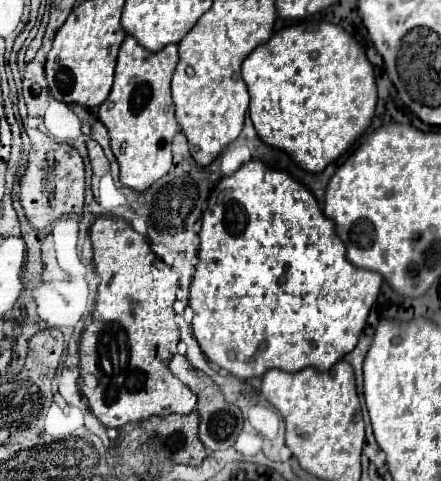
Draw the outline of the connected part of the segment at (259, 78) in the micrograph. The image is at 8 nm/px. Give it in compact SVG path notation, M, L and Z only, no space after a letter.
M306 21L306 23L296 23L296 25L290 25L290 27L284 27L282 31L274 33L274 37L270 41L258 45L256 51L246 57L246 61L242 65L242 79L244 79L244 83L248 87L248 93L250 93L250 119L256 127L256 131L258 131L258 137L266 145L272 145L272 147L278 147L278 149L286 151L304 171L310 171L310 173L322 173L326 169L326 165L330 165L340 155L344 155L354 145L354 141L370 127L372 117L376 115L378 95L374 69L372 69L370 61L366 59L364 49L354 41L354 37L350 33L346 33L340 25L334 25L334 23Z

